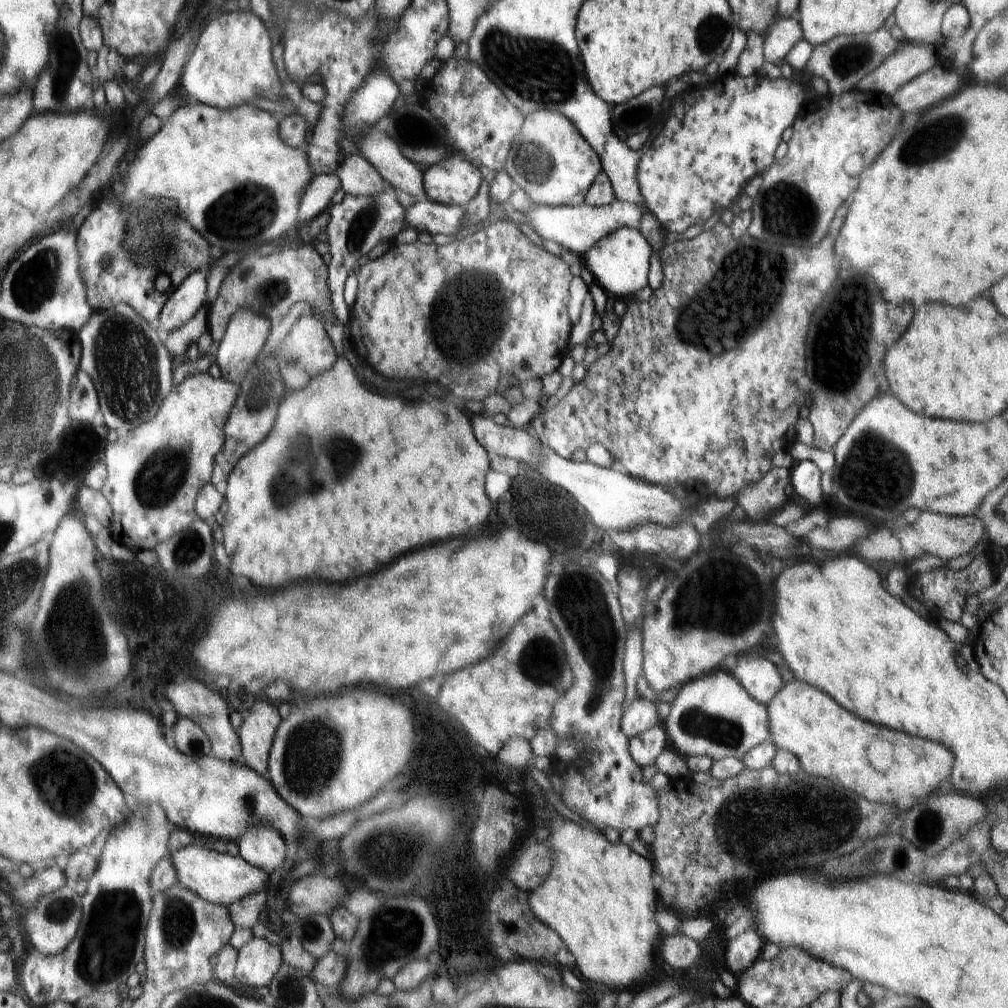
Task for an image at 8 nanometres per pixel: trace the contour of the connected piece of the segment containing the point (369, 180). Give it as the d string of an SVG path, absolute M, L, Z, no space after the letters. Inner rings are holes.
M359 154L344 156L335 173L345 194L352 196L376 196L388 185L376 168Z

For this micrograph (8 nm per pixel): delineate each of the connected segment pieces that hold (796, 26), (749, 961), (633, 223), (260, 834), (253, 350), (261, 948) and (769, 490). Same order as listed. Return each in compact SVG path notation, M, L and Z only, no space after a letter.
M776 18L768 34L763 37L764 58L772 63L776 60L784 60L788 52L796 46L796 42L802 39L804 36L798 18Z
M754 929L746 930L730 940L726 948L726 965L736 976L750 968L756 960L761 958L764 942Z
M614 199L606 206L534 206L534 210L523 212L530 224L525 224L523 228L538 241L547 240L558 242L565 250L582 257L587 250L598 244L598 241L614 234L616 228L634 228L640 230L640 220L644 214L644 207L638 204L622 202Z
M270 824L254 825L237 840L239 855L256 868L272 875L284 866L286 860L285 840Z
M236 310L226 326L224 338L219 342L218 352L214 356L222 373L222 380L228 380L232 384L239 384L250 367L257 362L257 357L262 352L266 344L266 339L271 330L270 321L257 314L252 314L250 310Z
M253 937L237 952L234 979L252 988L261 986L266 990L284 962L281 948L264 938Z
M772 467L756 484L742 486L738 490L737 505L744 510L746 518L767 520L788 502L784 488L790 482L790 473L790 469L785 467Z

